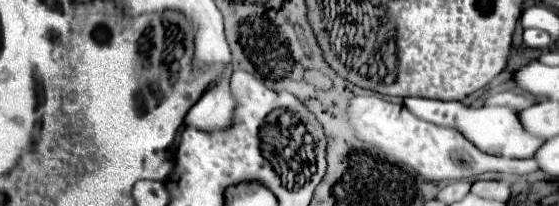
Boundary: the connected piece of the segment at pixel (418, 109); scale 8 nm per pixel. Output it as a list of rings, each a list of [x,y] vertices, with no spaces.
[[[405,98],[405,106],[417,116],[427,122],[439,124],[439,126],[451,126],[461,132],[483,152],[497,154],[497,156],[511,156],[511,158],[533,158],[535,152],[543,146],[543,138],[537,138],[529,134],[521,120],[517,110],[507,106],[481,106],[481,108],[469,108],[461,102],[439,102],[439,100],[427,100],[427,98]]]

